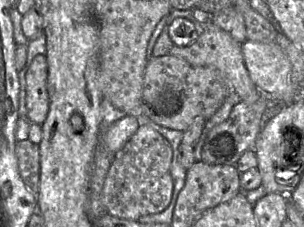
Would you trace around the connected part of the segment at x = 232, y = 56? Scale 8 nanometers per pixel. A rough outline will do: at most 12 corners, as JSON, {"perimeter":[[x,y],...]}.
{"perimeter":[[210,19],[194,43],[169,55],[212,66],[241,100],[261,93],[245,65],[242,44]]}

